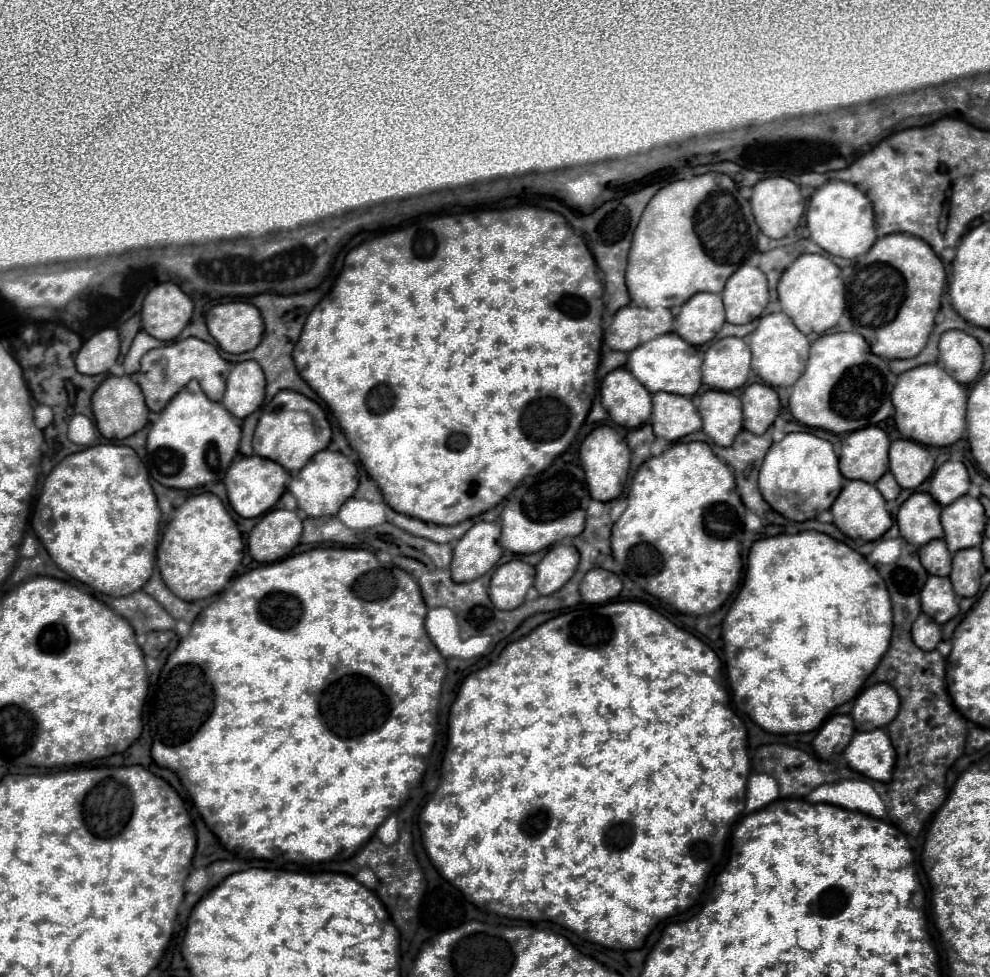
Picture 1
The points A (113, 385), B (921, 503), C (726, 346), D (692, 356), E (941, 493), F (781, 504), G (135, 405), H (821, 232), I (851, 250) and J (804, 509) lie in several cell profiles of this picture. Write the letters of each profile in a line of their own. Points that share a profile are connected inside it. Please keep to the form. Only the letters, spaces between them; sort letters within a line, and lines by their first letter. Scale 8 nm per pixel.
A G
B
C
D
E
F J
H I

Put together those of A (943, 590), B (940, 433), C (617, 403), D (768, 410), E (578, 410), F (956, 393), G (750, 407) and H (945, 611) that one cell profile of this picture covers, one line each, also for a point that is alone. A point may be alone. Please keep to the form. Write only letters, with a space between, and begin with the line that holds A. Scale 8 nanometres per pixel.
A H
B F
C
D G
E

